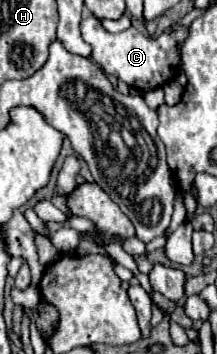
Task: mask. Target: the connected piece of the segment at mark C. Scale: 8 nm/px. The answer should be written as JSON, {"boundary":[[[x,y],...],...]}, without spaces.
{"boundary":[[[88,16],[80,24],[82,40],[92,46],[92,60],[110,76],[116,76],[118,80],[124,80],[128,86],[136,86],[140,92],[160,88],[164,82],[170,82],[180,64],[180,48],[184,40],[188,38],[188,28],[180,24],[168,26],[158,38],[144,36],[134,26],[128,30],[122,30],[118,34],[110,34],[102,28],[100,20],[96,16]]]}

